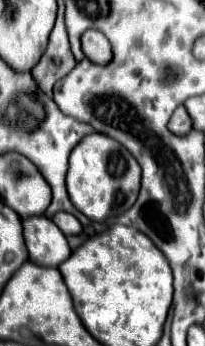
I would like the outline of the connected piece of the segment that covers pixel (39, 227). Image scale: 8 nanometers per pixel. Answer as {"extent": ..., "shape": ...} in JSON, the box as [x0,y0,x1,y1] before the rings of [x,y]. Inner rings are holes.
{"extent":[23,215,71,267],"shape":[[[33,215],[23,219],[23,237],[29,249],[29,259],[37,265],[57,267],[69,255],[71,249],[67,245],[61,229],[45,215]]]}

